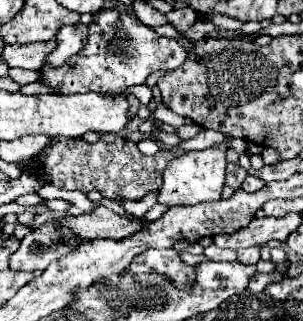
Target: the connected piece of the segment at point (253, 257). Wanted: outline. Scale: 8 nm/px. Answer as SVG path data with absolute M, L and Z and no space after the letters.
M259 247L253 249L239 249L237 251L237 261L243 265L255 265L259 261Z

